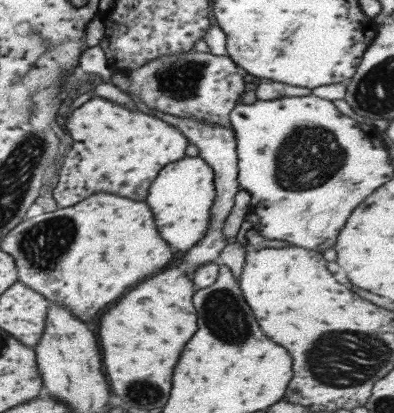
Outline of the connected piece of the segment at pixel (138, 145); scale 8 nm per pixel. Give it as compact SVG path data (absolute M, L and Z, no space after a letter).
M82 72L77 80L74 82L75 94L79 96L90 92L92 98L66 118L66 128L74 144L62 159L58 182L52 189L54 202L58 208L66 208L98 192L116 194L134 202L144 200L148 184L156 176L156 172L162 166L185 157L186 137L166 122L150 118L142 112L130 112L118 104L96 98L94 88L102 82L98 74Z

